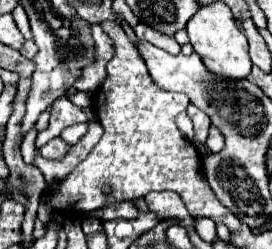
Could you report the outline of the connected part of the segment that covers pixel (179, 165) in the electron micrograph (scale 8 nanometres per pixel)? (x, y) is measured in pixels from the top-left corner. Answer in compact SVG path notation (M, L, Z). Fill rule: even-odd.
M106 20L100 26L114 40L114 48L116 48L114 58L108 62L108 76L106 76L104 84L100 86L100 90L96 94L96 102L94 102L94 110L96 110L98 122L104 126L104 136L92 148L88 158L84 162L80 162L76 166L76 170L68 178L64 178L62 182L54 184L52 194L48 194L44 198L44 202L48 206L52 206L52 208L70 208L72 214L88 214L88 212L94 212L96 208L102 208L102 206L112 204L116 200L144 198L150 190L172 190L172 192L180 194L180 198L184 200L190 216L194 216L194 218L196 216L212 218L214 222L226 224L230 228L230 232L238 230L238 222L240 220L214 196L214 192L208 186L208 182L202 180L202 176L198 176L198 168L202 168L200 152L176 128L174 120L176 120L176 116L180 112L186 112L190 100L184 94L180 94L180 92L170 92L170 90L158 88L152 82L144 60L140 58L140 54L134 48L134 44L126 38L126 34L124 34L124 30L122 30L122 26L118 22ZM104 186L112 186L114 188L112 196L104 196L104 192L102 192Z

